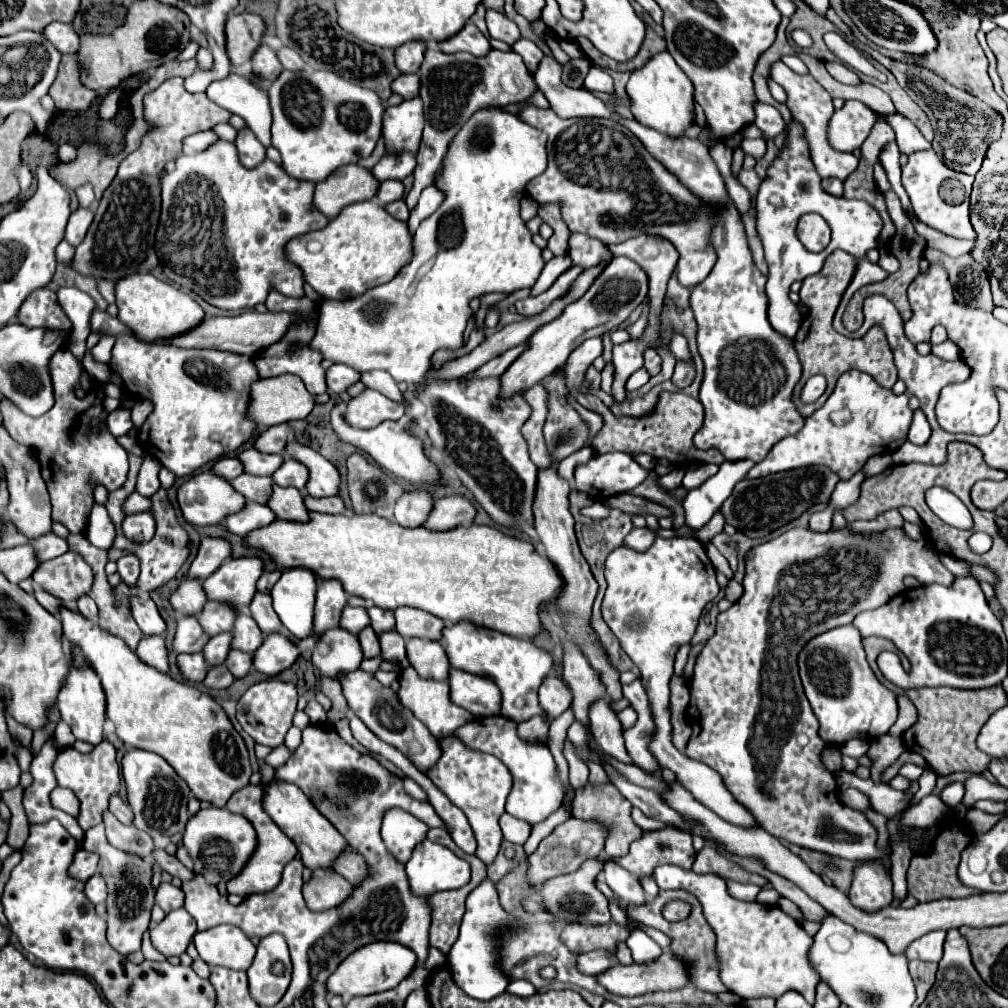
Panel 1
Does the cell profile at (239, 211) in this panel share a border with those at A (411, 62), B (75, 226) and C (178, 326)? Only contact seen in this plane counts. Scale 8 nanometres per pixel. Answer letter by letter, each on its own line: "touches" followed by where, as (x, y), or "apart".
A: apart
B: apart
C: touches (176, 285)

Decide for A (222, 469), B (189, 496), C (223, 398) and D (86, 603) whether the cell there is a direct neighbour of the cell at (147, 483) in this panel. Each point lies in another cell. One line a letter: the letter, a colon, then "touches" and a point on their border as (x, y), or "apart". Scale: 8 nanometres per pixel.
A: apart
B: apart
C: touches (157, 460)
D: apart

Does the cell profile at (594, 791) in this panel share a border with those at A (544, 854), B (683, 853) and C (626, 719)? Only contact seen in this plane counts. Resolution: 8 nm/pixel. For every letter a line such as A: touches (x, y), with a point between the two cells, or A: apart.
A: touches (597, 820)
B: touches (630, 845)
C: apart

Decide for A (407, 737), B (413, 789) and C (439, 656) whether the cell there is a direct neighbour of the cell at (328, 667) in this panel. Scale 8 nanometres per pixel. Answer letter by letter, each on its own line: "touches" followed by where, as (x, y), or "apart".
A: touches (348, 671)
B: apart
C: apart

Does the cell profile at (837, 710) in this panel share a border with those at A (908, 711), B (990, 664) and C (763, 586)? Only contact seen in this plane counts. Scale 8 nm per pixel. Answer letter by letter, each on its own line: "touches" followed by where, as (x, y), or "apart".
A: touches (897, 713)
B: touches (858, 630)
C: touches (802, 681)

